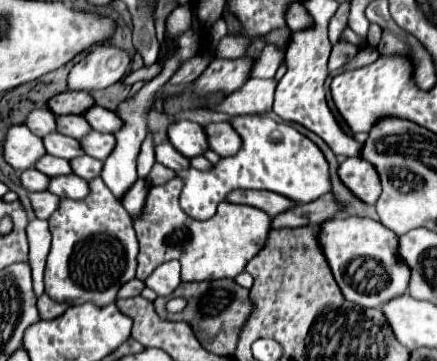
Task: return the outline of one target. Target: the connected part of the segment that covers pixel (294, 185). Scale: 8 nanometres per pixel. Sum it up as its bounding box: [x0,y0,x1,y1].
[181,115,331,219]

